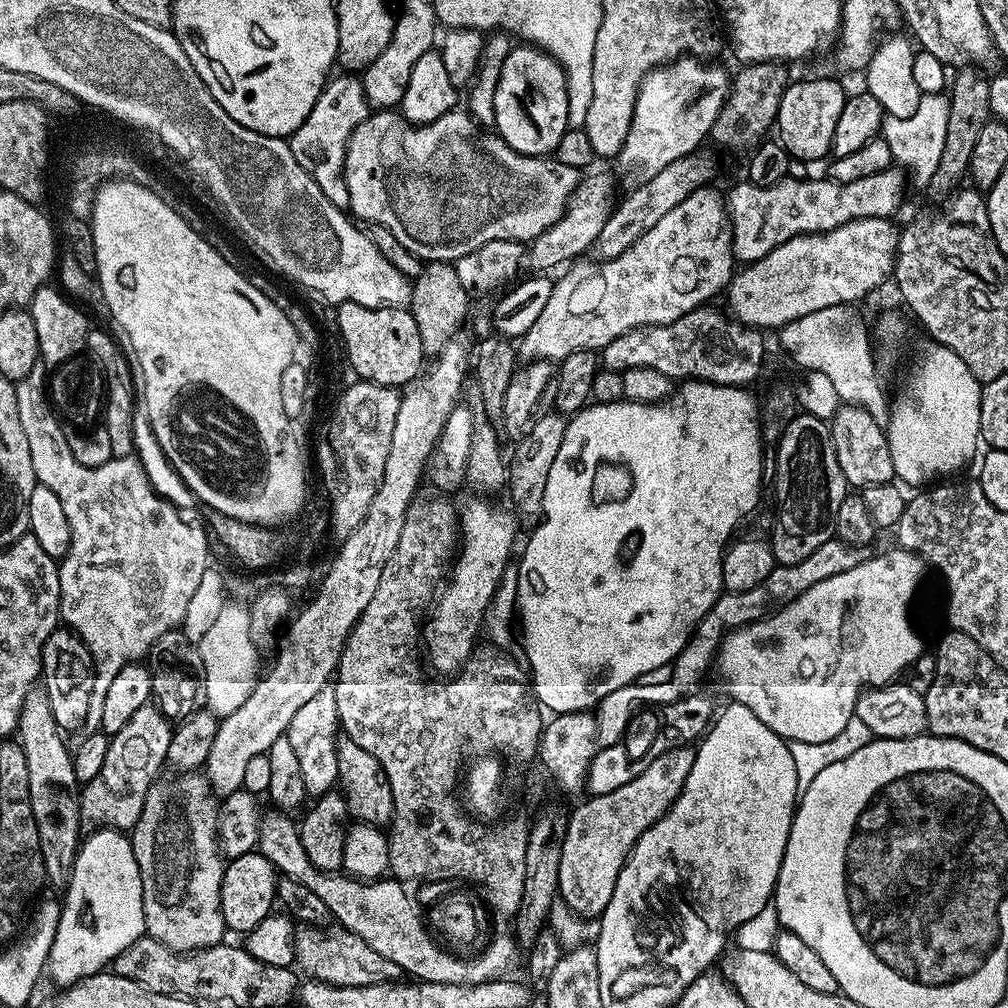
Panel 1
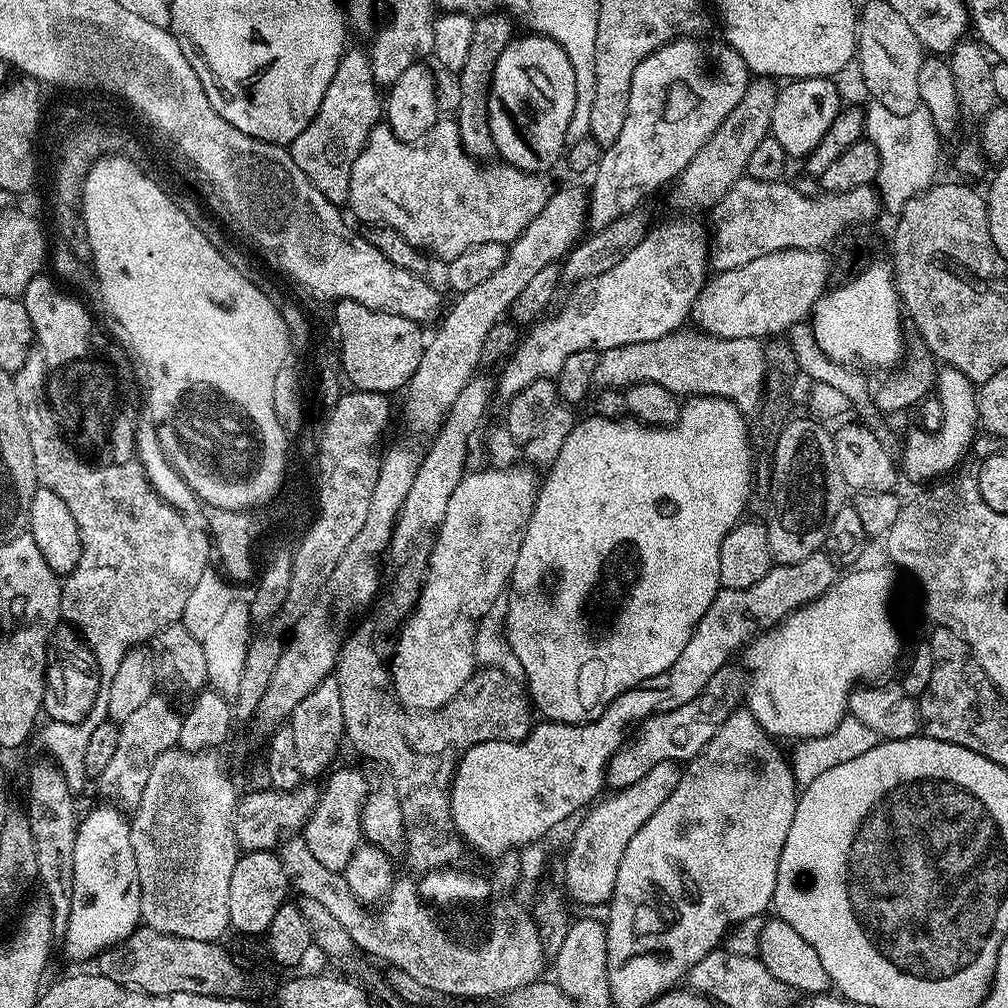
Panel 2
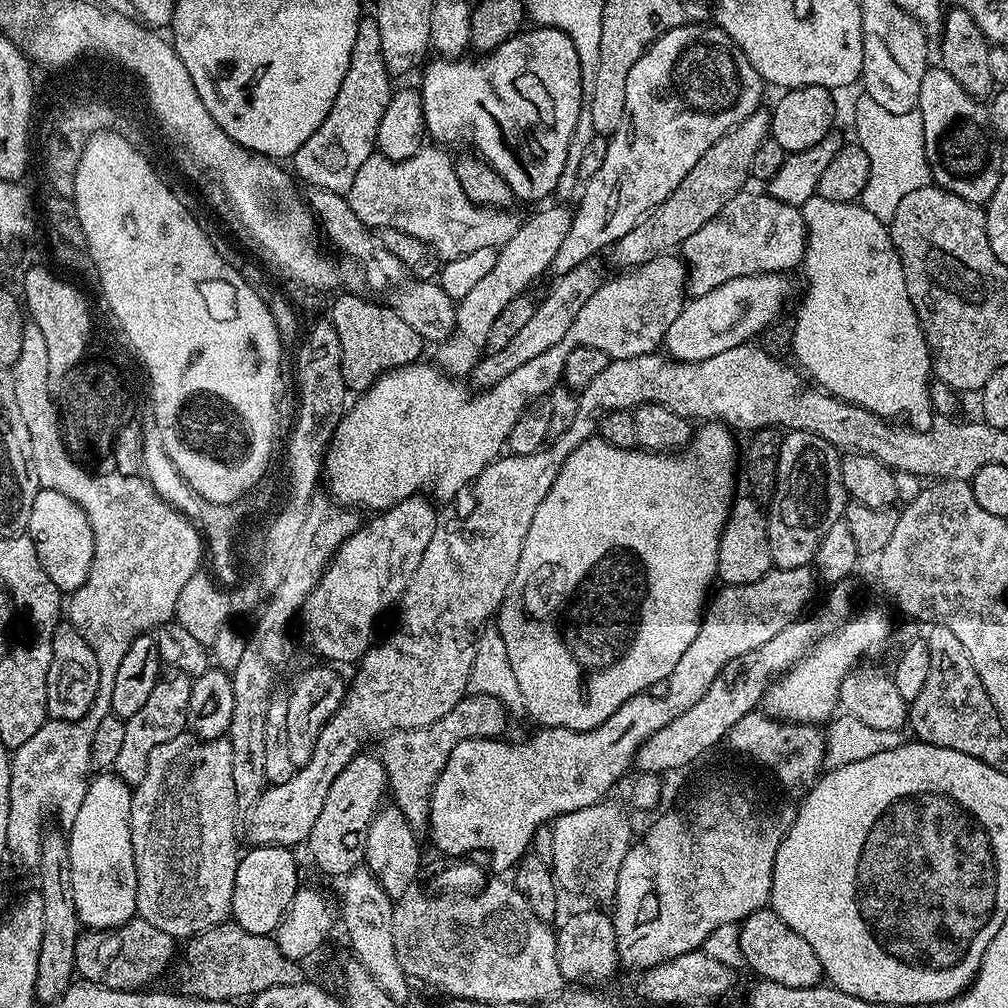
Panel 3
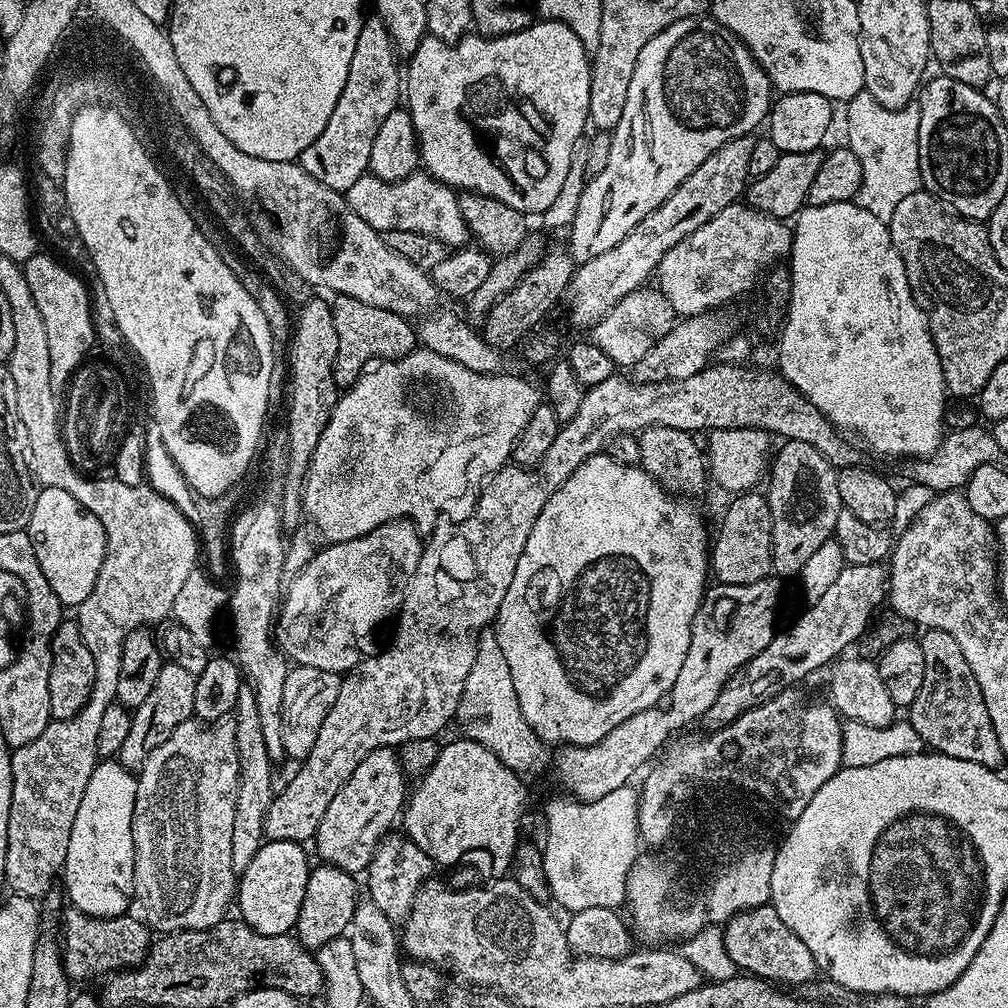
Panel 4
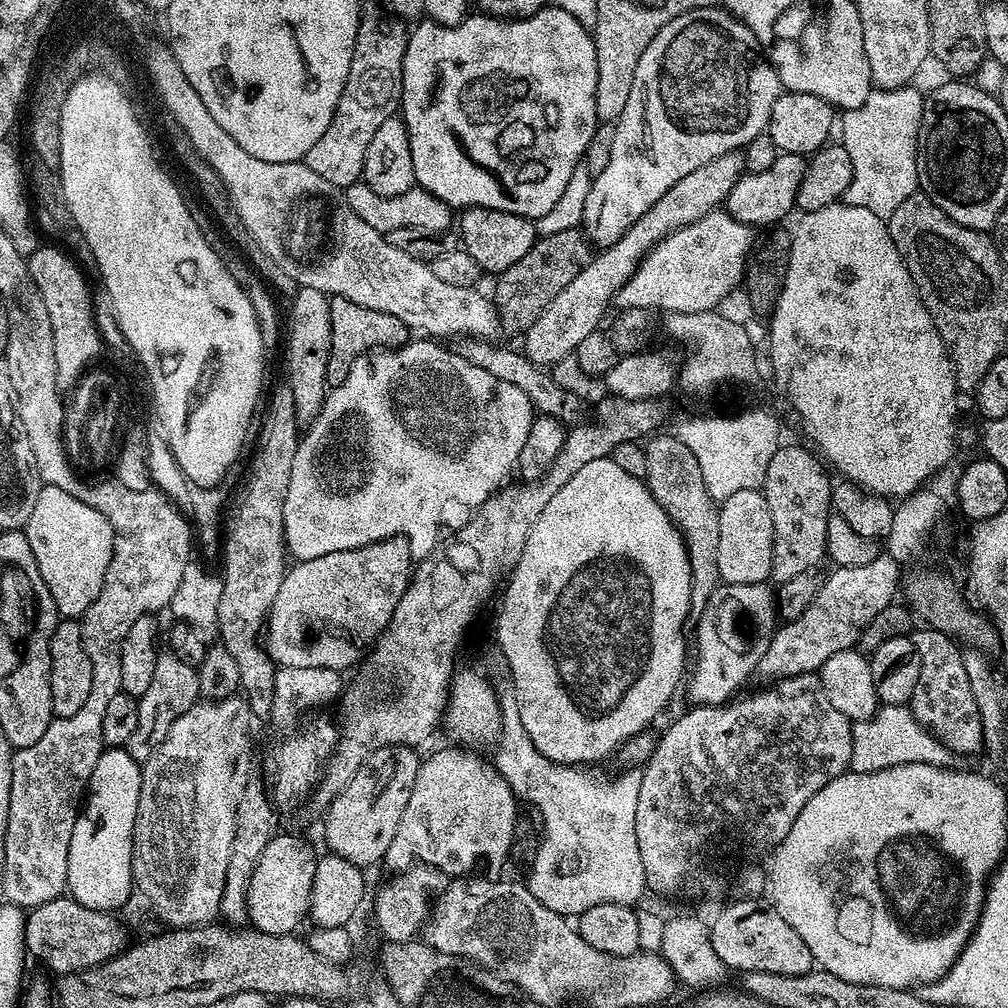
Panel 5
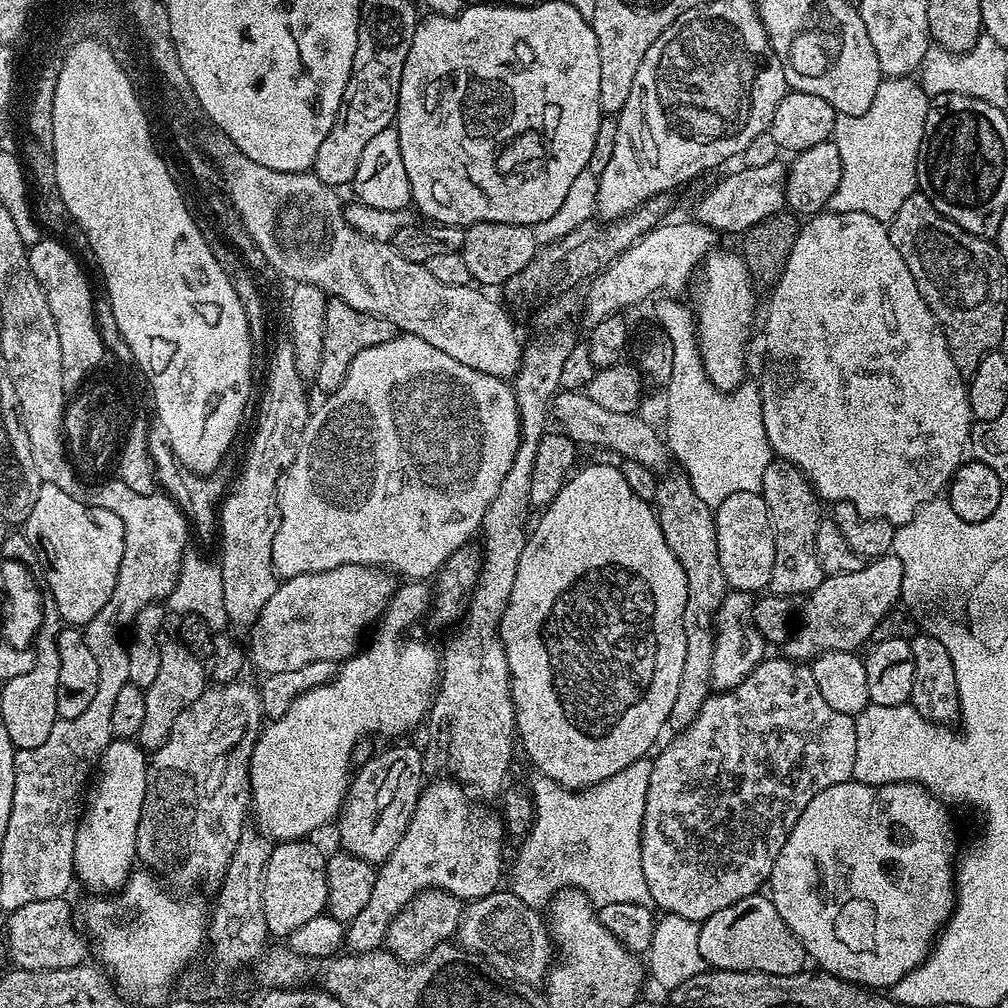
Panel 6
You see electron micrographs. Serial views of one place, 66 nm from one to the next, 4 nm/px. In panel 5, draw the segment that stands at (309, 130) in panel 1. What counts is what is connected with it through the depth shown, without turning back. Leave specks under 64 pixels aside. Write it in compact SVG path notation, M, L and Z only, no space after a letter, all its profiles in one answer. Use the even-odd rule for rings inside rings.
M368 6L361 11L360 25L354 42L354 58L350 58L350 74L346 78L346 86L338 98L338 106L330 118L330 126L326 126L326 134L322 134L322 138L318 138L314 146L310 146L303 159L303 163L308 164L310 170L314 170L314 174L326 178L326 182L330 182L335 188L347 190L363 177L366 150L374 139L374 133L378 131L378 126L382 126L382 122L386 122L386 118L397 115L402 94L402 66L410 31L409 25L404 24L407 23L401 17L384 6Z

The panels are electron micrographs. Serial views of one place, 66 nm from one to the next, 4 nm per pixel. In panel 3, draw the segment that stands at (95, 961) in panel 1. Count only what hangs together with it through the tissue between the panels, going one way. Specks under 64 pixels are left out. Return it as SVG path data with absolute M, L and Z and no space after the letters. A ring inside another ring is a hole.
M93 775L86 798L78 806L78 818L67 829L74 906L85 929L116 928L137 915L136 867L130 838L132 793L130 785L118 775Z

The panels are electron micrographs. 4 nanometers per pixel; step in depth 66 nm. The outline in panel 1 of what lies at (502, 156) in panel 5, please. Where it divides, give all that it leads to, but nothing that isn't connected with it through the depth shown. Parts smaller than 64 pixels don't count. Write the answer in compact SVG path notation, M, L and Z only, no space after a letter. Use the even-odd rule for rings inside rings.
M513 47L512 53L508 55L502 66L502 74L498 78L498 90L494 94L494 110L496 111L495 131L511 148L518 150L518 154L551 157L556 151L558 142L562 142L562 134L569 129L568 87L566 74L560 63L550 53L538 47Z

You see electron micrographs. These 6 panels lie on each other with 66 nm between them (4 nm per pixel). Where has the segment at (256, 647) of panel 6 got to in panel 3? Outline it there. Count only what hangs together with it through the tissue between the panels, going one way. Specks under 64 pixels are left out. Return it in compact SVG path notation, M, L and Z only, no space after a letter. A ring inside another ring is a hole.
M417 494L406 500L399 500L393 508L386 508L373 515L369 524L367 521L366 526L361 526L353 536L346 538L346 542L328 563L328 569L322 574L318 586L314 586L310 598L306 598L298 617L299 623L304 623L309 646L324 659L321 661L331 662L336 666L355 665L373 647L372 627L375 626L376 619L392 603L393 607L403 597L408 583L414 578L414 570L418 570L418 562L422 562L422 554L426 554L426 546L430 546L430 538L434 538L438 517L432 509L433 501L423 500L424 498Z

